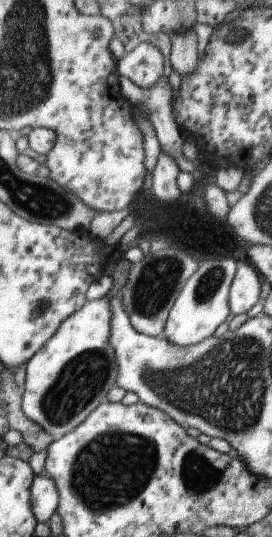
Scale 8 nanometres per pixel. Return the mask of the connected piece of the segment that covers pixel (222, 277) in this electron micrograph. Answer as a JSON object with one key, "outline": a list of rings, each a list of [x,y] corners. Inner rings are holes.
{"outline":[[[216,258],[216,260],[202,260],[200,268],[188,279],[178,295],[176,302],[170,309],[162,336],[171,343],[185,347],[196,344],[216,332],[216,328],[228,318],[231,313],[229,307],[229,290],[237,271],[237,260],[230,258]]]}

